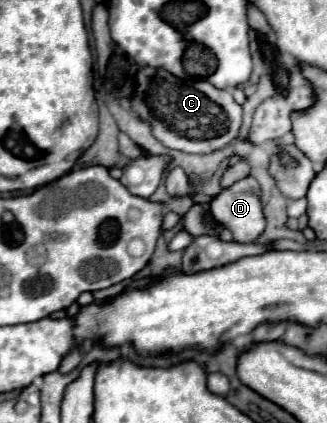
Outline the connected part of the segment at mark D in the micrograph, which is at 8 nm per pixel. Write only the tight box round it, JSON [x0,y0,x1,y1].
[213,175,265,241]

